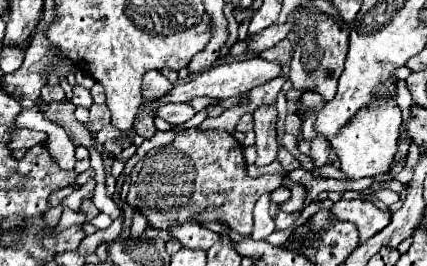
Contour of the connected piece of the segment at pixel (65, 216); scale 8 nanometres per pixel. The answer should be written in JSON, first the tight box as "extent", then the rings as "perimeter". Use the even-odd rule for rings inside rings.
{"extent":[57,207,85,229],"perimeter":[[[68,207],[63,210],[61,219],[57,225],[57,229],[65,229],[73,225],[79,225],[85,223],[85,215],[83,213],[76,213],[70,211]]]}

